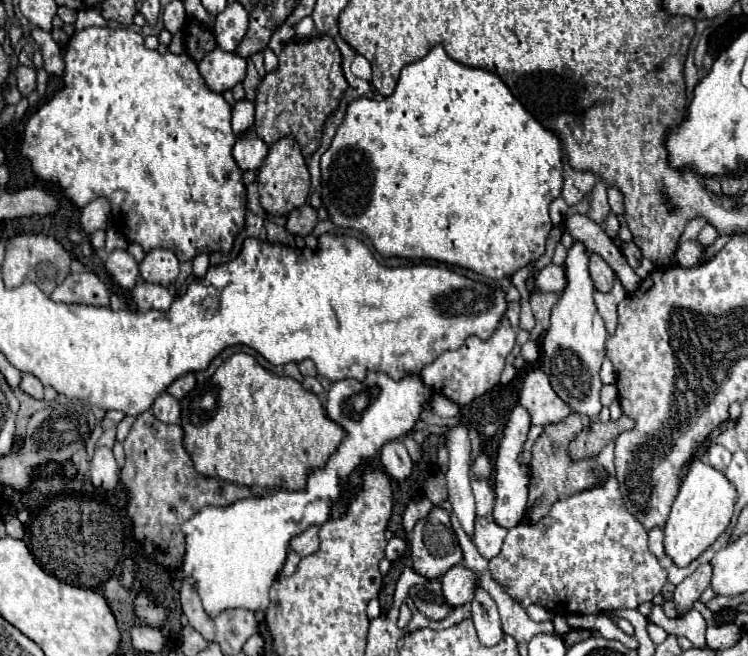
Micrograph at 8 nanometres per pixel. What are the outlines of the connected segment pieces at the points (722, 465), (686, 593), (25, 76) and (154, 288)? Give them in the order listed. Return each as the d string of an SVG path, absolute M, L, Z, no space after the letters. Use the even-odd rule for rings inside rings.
M712 446L706 456L708 456L708 464L720 472L724 472L732 460L732 454L724 446Z
M706 562L676 586L672 600L676 602L676 608L680 614L686 614L692 608L692 604L702 596L702 592L710 586L710 574L712 574L712 566L710 562Z
M18 66L16 78L18 78L18 90L22 92L22 96L28 96L30 92L36 90L36 68Z
M138 282L132 290L132 300L136 302L138 310L168 310L174 298L164 286Z

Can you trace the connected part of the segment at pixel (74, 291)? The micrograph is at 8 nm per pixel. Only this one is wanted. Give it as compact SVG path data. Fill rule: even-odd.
M94 272L68 274L66 280L50 294L54 302L76 302L90 306L108 306L110 294Z

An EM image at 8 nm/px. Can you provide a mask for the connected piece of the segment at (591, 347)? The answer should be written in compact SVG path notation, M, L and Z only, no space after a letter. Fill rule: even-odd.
M574 242L566 256L566 290L552 308L550 328L542 338L542 370L550 378L554 392L568 402L574 412L598 418L600 404L600 366L606 358L606 330L594 304L594 284L588 272L590 254L584 242Z

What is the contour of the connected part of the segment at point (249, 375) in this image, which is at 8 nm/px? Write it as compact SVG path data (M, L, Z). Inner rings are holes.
M236 352L224 360L214 372L212 380L198 384L186 398L180 400L180 406L184 446L186 452L194 450L194 468L204 476L222 478L242 486L282 486L288 490L302 490L306 484L306 474L312 468L322 468L344 438L344 430L326 418L318 396L304 390L300 382L288 376L276 376L264 370L254 356L244 352ZM208 394L214 398L214 404L204 404Z

